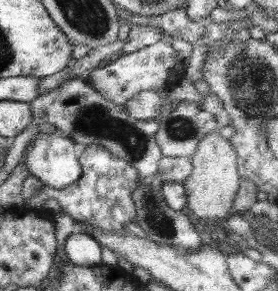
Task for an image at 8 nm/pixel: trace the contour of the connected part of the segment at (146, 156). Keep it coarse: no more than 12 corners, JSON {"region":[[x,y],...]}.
{"region":[[89,80],[37,97],[33,122],[98,144],[142,178],[164,154],[157,121],[137,120]]}

